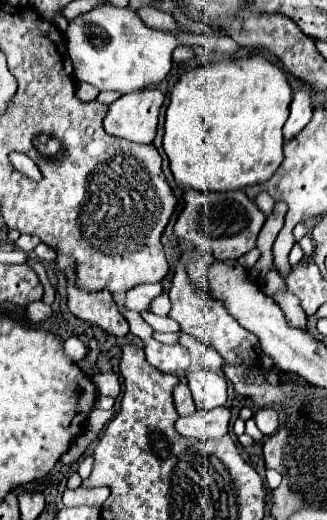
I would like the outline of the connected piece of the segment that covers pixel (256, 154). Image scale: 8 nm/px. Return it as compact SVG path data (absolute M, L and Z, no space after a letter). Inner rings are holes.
M253 55L247 59L225 59L196 67L186 72L171 91L171 103L165 115L163 149L169 157L169 167L175 183L187 189L199 189L201 192L235 191L249 185L265 183L277 173L283 161L283 137L285 141L293 139L311 121L311 115L311 93L307 89L301 89L293 95L285 73L263 57Z

